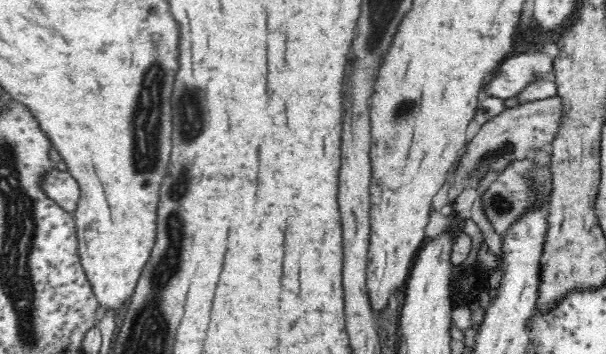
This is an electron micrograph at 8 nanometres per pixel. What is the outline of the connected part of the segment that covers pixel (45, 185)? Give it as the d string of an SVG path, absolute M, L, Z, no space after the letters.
M56 168L47 171L40 180L40 189L45 196L54 200L65 212L74 213L76 211L80 187L77 181L66 171L61 172Z

